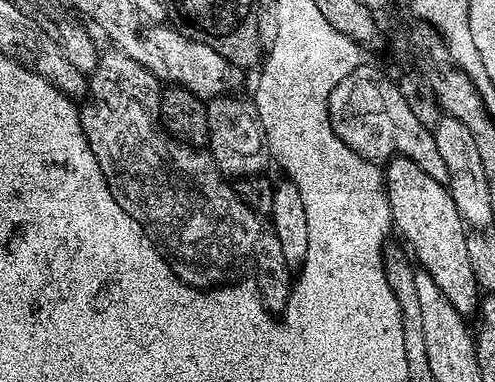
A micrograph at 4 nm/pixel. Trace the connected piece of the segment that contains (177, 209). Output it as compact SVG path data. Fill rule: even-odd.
M103 50L98 63L88 75L88 94L80 107L84 137L100 165L116 205L128 213L154 242L166 263L189 287L209 289L219 286L222 274L237 259L254 259L258 270L256 286L262 302L271 313L281 313L286 307L292 286L292 271L284 261L284 249L278 239L272 238L263 216L248 209L234 192L231 180L214 164L214 158L205 150L174 139L162 126L159 117L163 84L140 61L132 61L123 51ZM266 242L270 247L265 247Z

